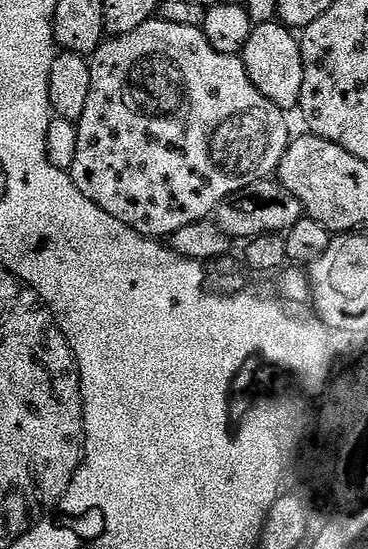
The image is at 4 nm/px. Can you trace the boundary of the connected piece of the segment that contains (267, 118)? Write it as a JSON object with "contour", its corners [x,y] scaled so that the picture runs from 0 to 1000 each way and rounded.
{"contour":[[[413,36],[383,44],[361,58],[340,58],[293,67],[258,97],[245,100],[247,144],[242,146],[242,182],[231,188],[231,204],[220,204],[212,219],[209,281],[198,284],[198,299],[188,311],[198,335],[220,342],[220,357],[242,357],[264,379],[296,386],[329,408],[345,408],[375,426],[424,437],[451,435],[481,423],[481,415],[503,415],[503,408],[549,404],[582,392],[584,381],[633,350],[701,332],[709,324],[736,324],[758,308],[764,284],[780,273],[785,242],[780,244],[783,209],[745,193],[677,146],[666,131],[658,104],[611,95],[590,95],[576,87],[549,53],[503,44],[459,44],[440,36]]]}

